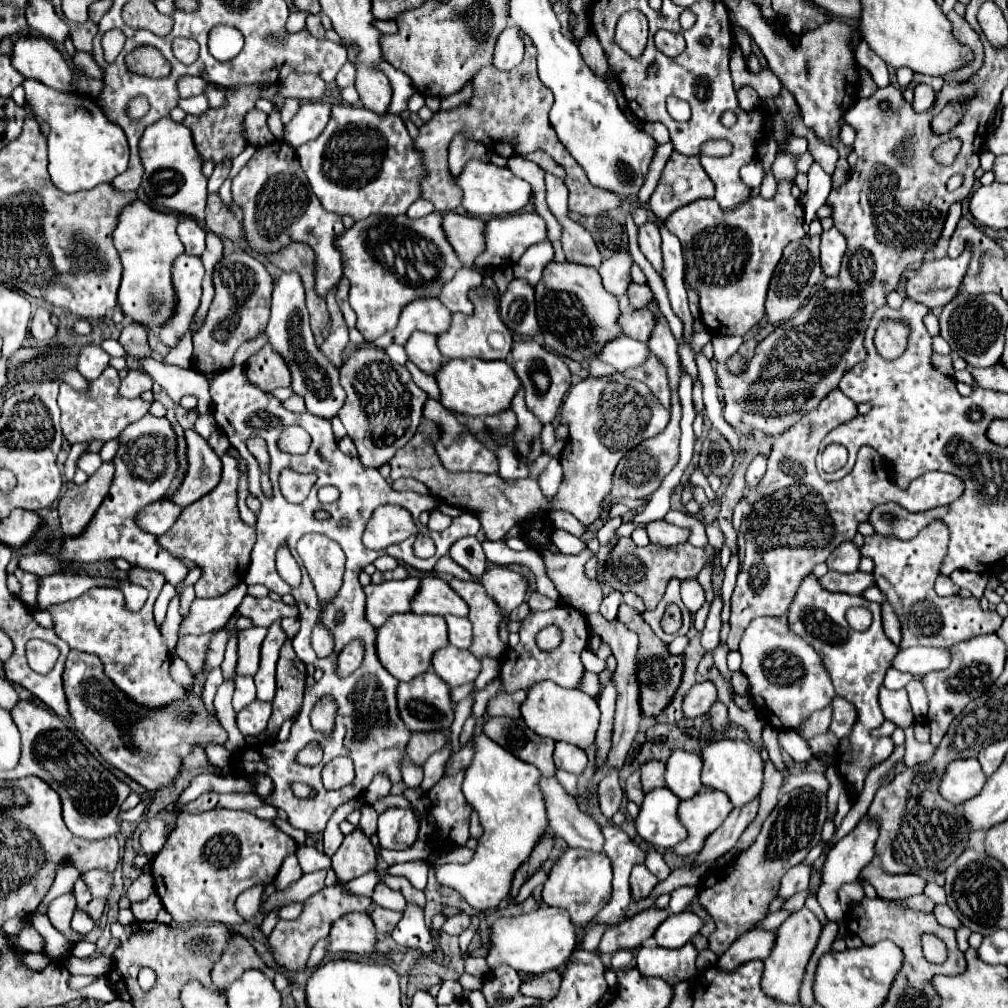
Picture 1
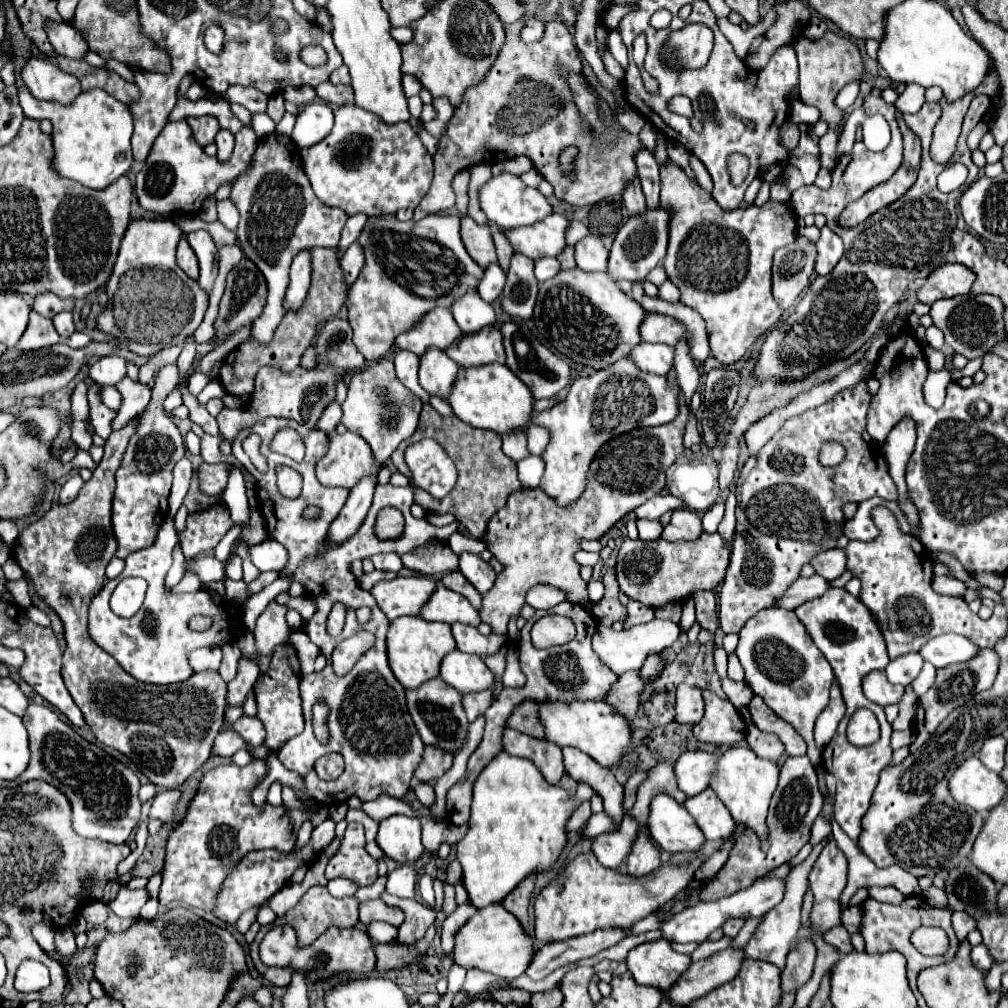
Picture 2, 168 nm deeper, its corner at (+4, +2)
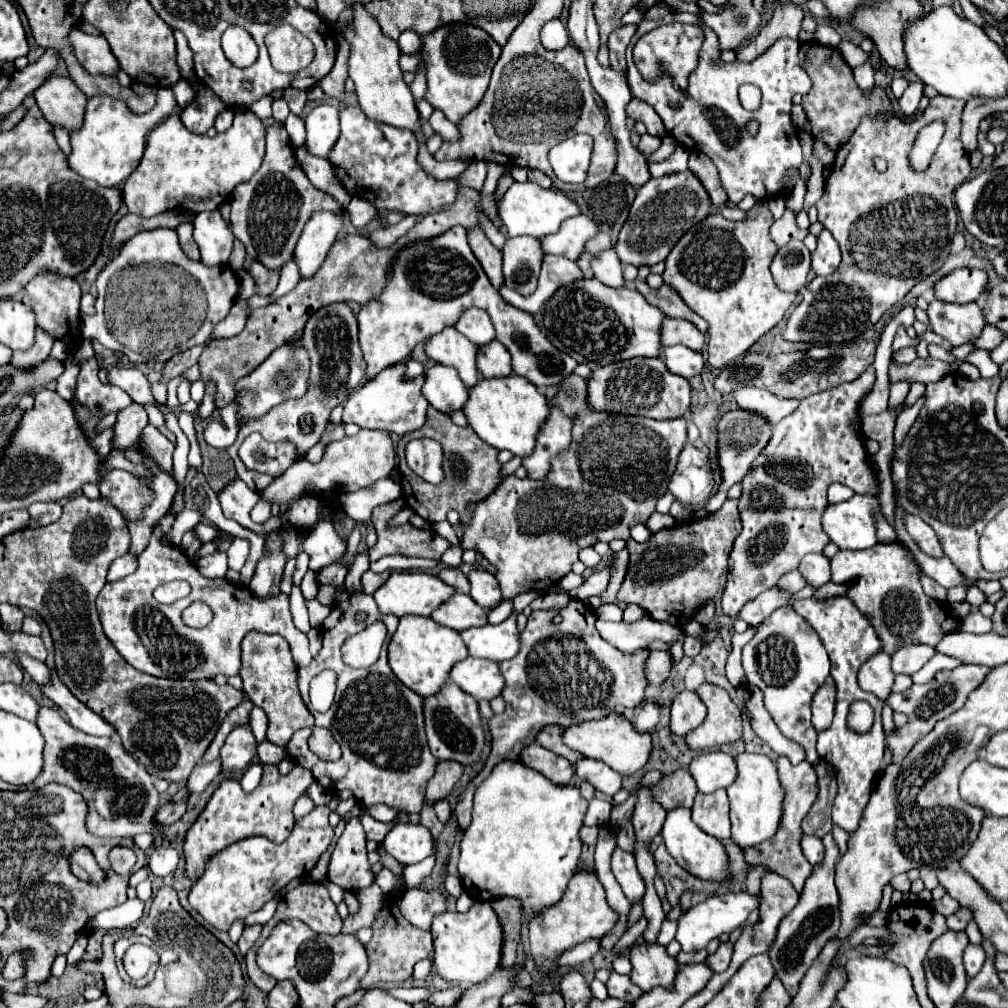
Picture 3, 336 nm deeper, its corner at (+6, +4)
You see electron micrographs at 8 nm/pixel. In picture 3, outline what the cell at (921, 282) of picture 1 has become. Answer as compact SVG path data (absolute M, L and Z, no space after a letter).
M954 269L934 285L934 295L948 303L976 301L986 287L986 273L982 269Z

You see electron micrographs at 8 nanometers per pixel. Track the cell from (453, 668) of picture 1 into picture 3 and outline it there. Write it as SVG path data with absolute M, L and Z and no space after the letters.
M476 657L462 659L452 667L450 679L464 693L472 695L474 699L486 699L486 701L500 695L504 687L498 663L490 659L476 659Z

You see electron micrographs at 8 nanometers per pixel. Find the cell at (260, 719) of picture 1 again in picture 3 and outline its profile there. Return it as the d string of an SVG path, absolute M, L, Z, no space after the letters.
M242 725L242 727L236 727L234 731L230 731L230 735L226 737L226 741L220 749L222 771L246 769L252 763L252 759L256 757L256 745L258 745L258 741L254 739L250 725Z

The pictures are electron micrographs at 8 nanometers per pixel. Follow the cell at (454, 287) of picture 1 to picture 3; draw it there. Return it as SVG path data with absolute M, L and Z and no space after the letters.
M478 307L464 309L464 313L460 315L460 319L456 323L456 329L476 345L486 345L496 337L488 313Z

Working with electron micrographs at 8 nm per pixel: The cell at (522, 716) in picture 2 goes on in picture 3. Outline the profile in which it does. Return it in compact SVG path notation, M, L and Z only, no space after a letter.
M546 725L538 735L536 735L536 743L540 743L542 747L550 749L552 753L558 753L562 757L566 757L570 763L578 761L582 755L578 751L572 751L568 749L562 739L560 739L560 727L558 725Z

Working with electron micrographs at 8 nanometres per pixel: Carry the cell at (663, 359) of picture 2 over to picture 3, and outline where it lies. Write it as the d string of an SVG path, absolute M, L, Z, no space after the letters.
M672 345L672 347L662 347L662 361L668 371L674 375L682 375L690 379L692 375L698 375L704 369L704 357L702 353L690 351L688 347L682 345Z

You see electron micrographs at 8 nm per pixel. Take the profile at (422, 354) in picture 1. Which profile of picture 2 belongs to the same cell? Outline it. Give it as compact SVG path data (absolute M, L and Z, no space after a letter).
M428 349L426 355L420 357L420 385L430 397L448 399L456 381L456 373L458 365L440 349Z

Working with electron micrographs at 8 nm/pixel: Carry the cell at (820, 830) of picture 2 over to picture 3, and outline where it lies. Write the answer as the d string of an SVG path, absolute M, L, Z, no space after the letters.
M804 835L802 837L802 851L806 855L806 859L814 865L814 863L820 863L822 861L822 839L820 837L812 837L812 835Z

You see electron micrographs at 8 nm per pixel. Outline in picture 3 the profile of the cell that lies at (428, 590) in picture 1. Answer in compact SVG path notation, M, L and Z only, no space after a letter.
M454 593L430 617L436 623L446 625L454 631L464 631L468 627L486 625L486 615L488 615L488 611L484 607L480 607L478 603L474 603L474 599L470 595Z

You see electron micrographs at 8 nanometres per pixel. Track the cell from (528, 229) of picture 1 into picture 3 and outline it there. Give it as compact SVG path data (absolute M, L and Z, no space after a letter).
M576 215L562 221L560 229L552 235L540 239L544 255L562 255L566 259L576 261L578 255L584 251L584 243L598 233L594 221L586 215Z

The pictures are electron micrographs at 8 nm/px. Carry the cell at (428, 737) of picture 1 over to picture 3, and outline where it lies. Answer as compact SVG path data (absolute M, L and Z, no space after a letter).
M438 761L436 763L436 773L434 777L428 781L426 787L426 801L432 805L438 799L446 799L454 785L458 783L462 775L462 765L454 763L454 761Z

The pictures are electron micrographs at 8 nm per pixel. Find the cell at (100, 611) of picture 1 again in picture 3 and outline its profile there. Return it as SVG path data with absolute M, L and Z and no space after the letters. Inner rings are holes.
M162 525L154 527L154 533L150 537L148 547L138 555L138 569L124 577L118 579L114 583L106 583L104 589L98 595L96 601L98 607L98 615L100 615L100 623L102 629L106 633L106 637L112 641L112 645L118 649L118 653L138 671L154 675L154 677L168 677L168 679L212 679L214 675L222 673L222 675L236 675L240 669L240 643L244 639L246 633L250 631L260 631L260 633L278 633L282 635L292 649L292 656L298 667L308 667L312 661L312 655L308 651L308 637L298 631L294 627L290 609L288 609L288 599L280 597L270 597L270 599L254 599L254 595L250 595L250 591L246 587L240 585L232 585L226 579L206 579L198 573L196 565L182 555L182 551L178 547L168 545L166 541L162 541ZM174 579L186 579L192 585L192 591L188 597L172 603L172 605L162 605L158 603L152 593L158 585L174 581ZM194 601L202 601L206 603L212 611L214 611L214 619L210 625L202 627L202 629L190 629L182 623L182 611L194 603Z

